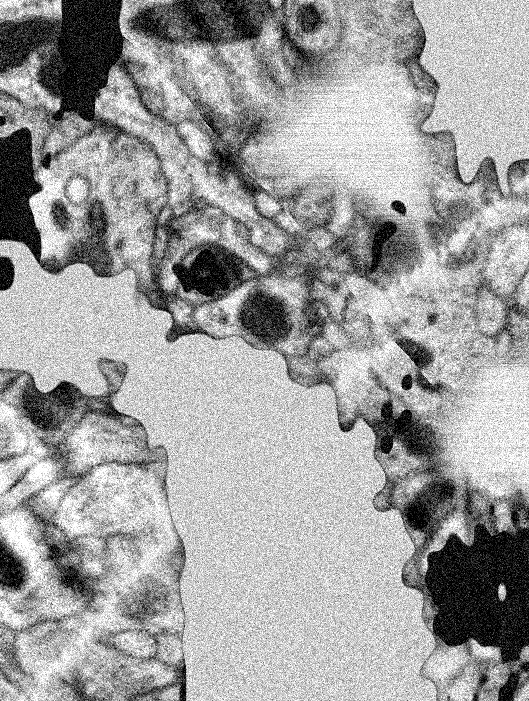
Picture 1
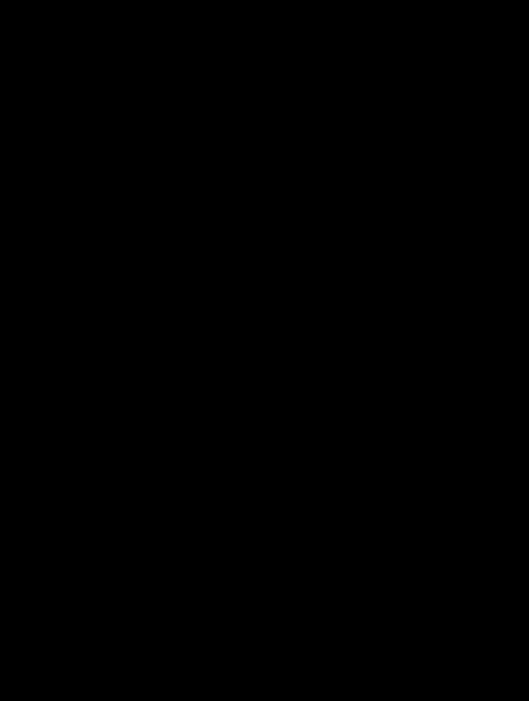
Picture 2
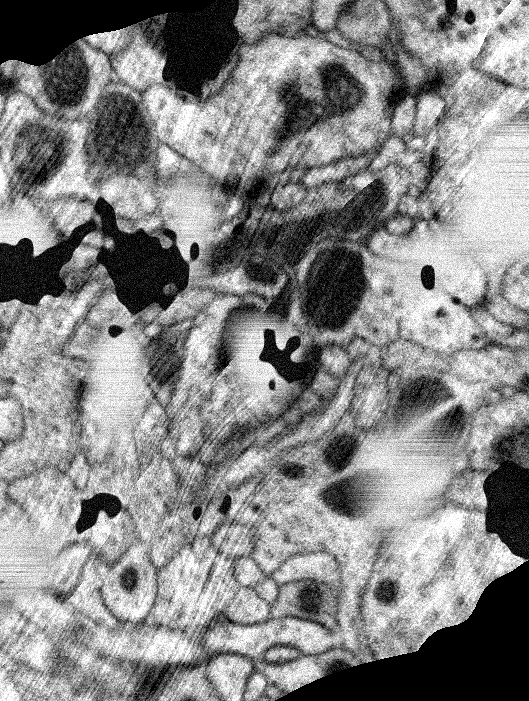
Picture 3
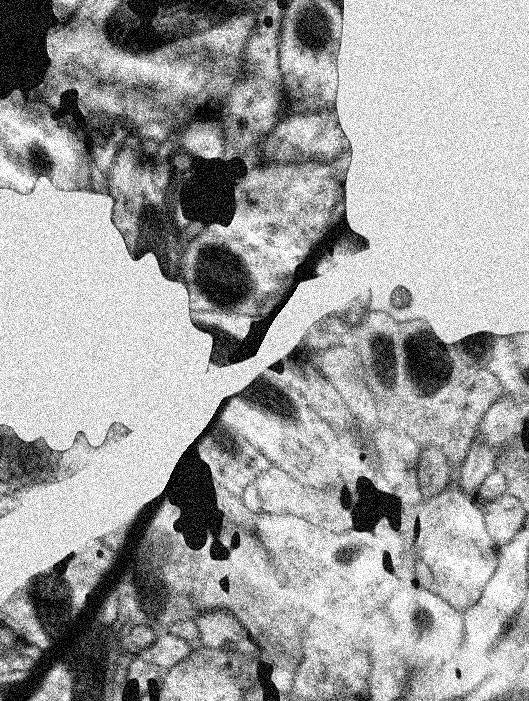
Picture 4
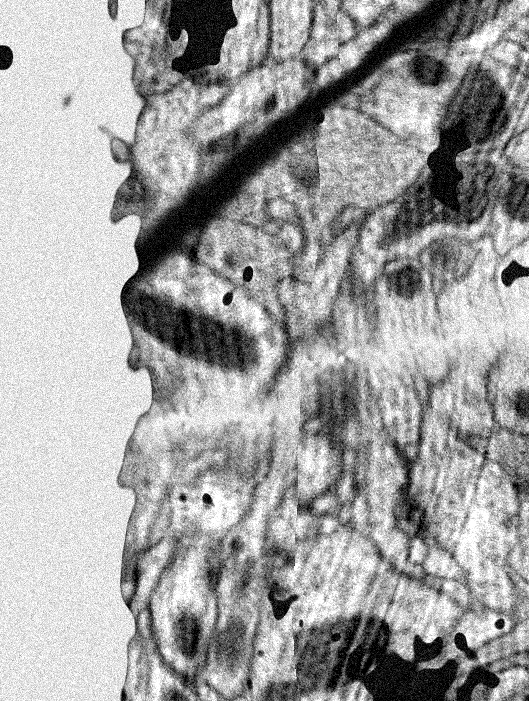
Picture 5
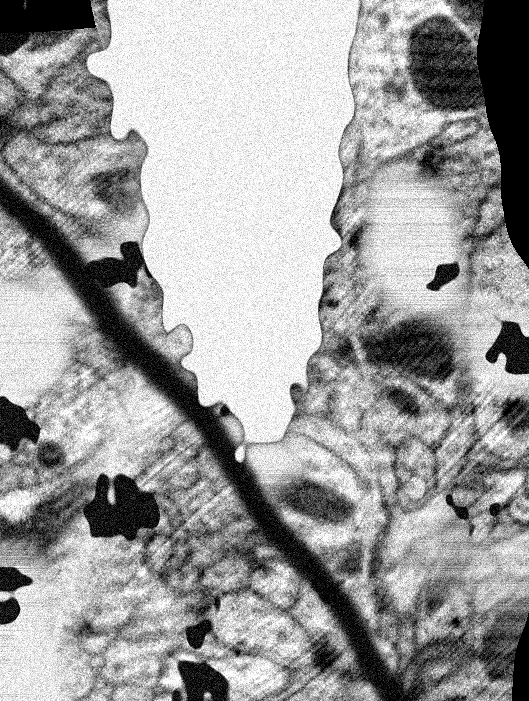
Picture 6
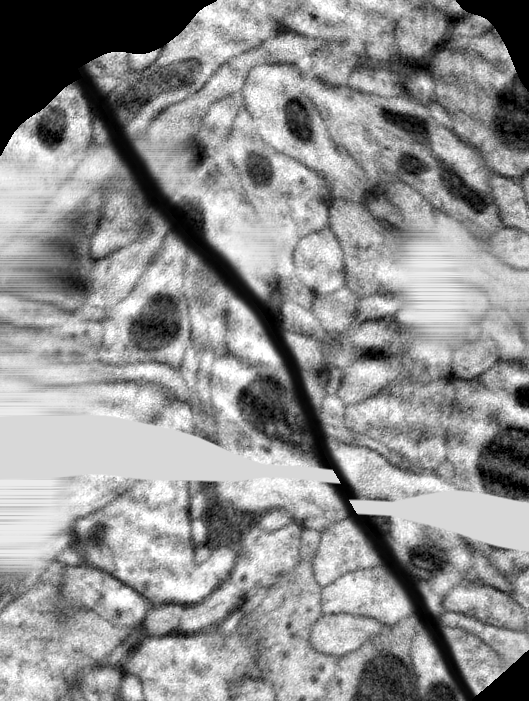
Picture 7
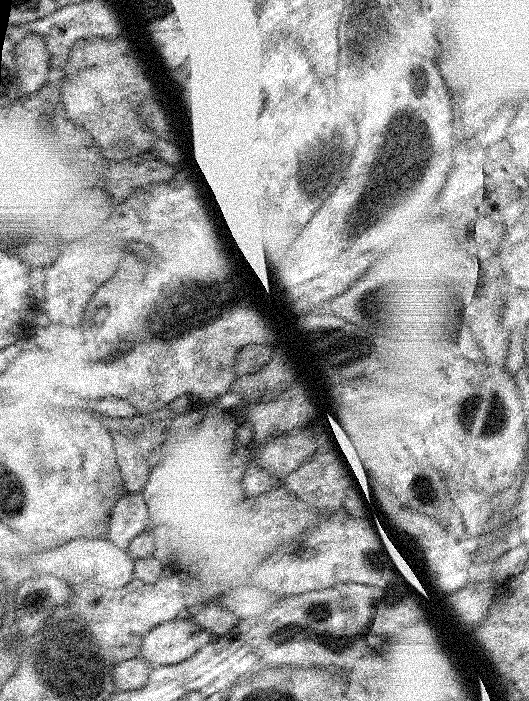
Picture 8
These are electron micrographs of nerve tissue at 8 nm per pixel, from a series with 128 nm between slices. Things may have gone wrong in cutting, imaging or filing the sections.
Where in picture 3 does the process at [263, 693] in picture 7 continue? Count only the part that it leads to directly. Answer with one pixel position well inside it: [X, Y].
[366, 21]

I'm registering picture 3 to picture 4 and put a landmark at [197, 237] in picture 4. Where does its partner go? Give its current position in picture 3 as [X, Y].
[361, 258]

